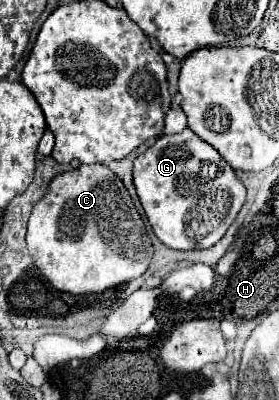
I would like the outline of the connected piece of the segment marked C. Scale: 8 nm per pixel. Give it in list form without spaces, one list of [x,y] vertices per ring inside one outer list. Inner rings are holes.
[[[81,165],[79,169],[61,173],[51,181],[47,195],[33,207],[27,227],[27,247],[37,269],[47,277],[47,281],[55,289],[71,295],[103,293],[137,279],[147,271],[153,257],[153,245],[137,207],[121,179],[105,165]]]

